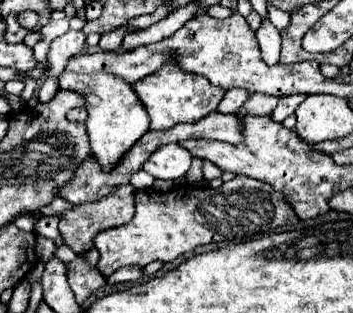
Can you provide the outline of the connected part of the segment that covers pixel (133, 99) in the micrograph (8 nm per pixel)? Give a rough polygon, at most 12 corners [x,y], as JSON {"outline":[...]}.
{"outline":[[62,71],[86,99],[90,147],[104,171],[150,129],[132,85]]}

